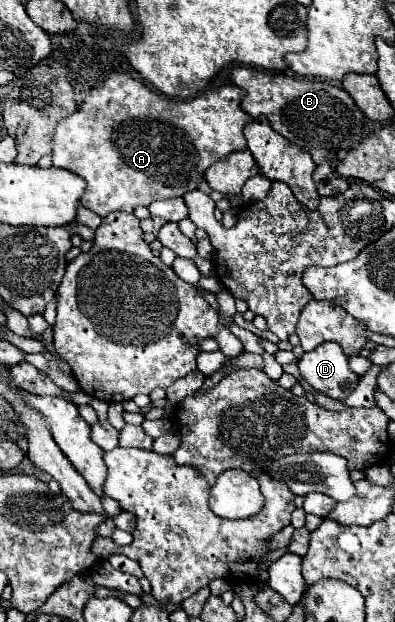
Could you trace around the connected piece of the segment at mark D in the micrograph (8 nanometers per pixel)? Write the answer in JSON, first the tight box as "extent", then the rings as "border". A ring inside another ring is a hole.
{"extent":[298,342,358,400],"border":[[[324,342],[312,352],[304,352],[298,368],[314,390],[334,400],[344,400],[358,384],[358,376],[348,368],[348,358],[336,342]]]}

